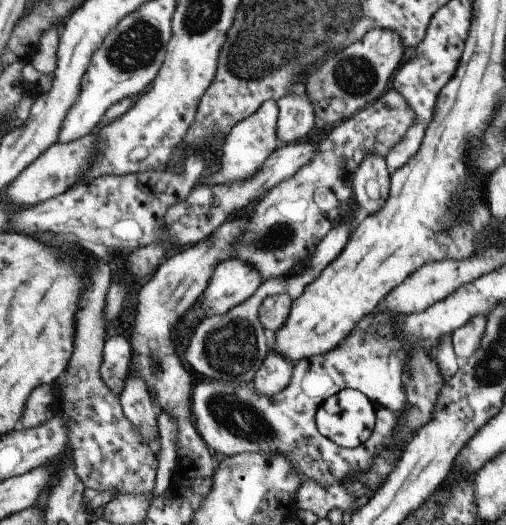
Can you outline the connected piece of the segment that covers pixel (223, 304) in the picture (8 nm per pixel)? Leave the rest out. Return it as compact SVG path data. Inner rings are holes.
M234 258L219 262L200 296L205 316L225 313L244 302L260 283L259 272L249 262Z

